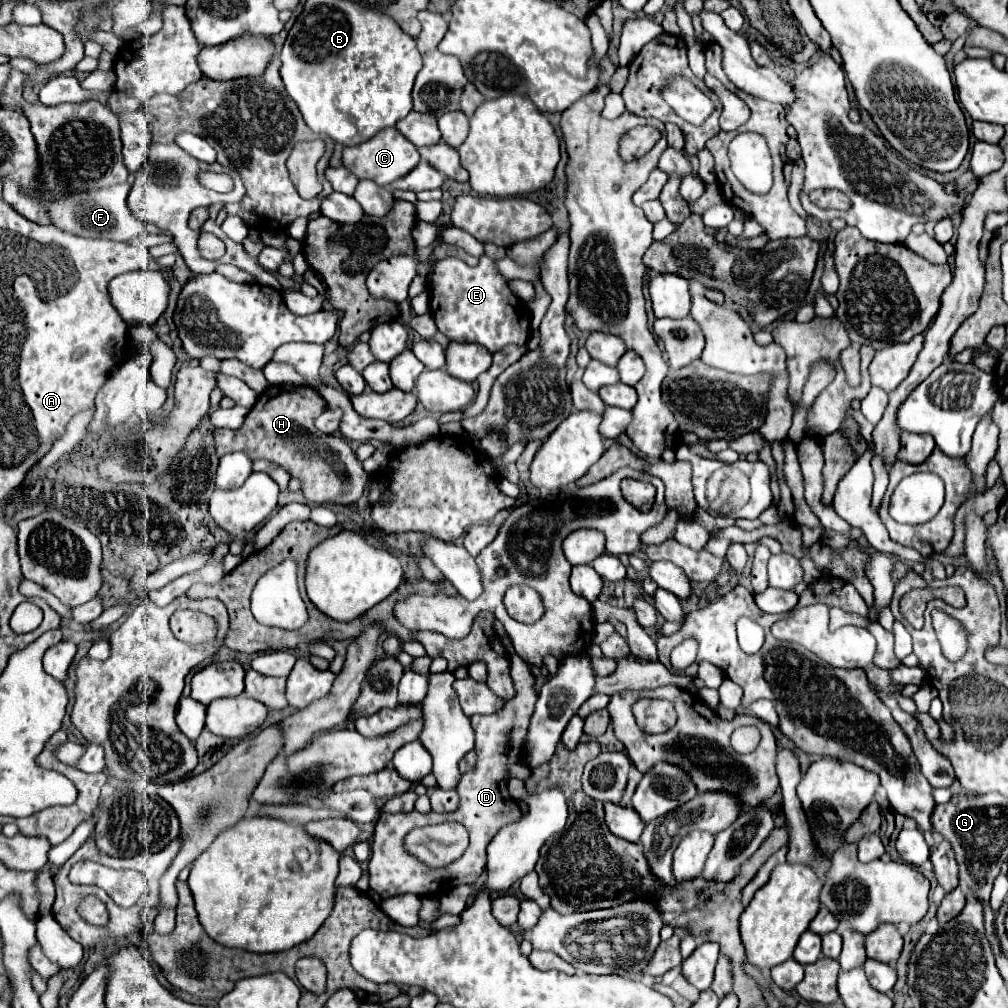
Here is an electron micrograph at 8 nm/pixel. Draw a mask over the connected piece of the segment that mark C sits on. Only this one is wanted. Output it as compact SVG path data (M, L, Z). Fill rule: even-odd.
M385 128L371 140L343 148L343 164L359 178L359 180L373 180L377 186L391 186L397 178L403 178L407 172L413 170L419 162L417 148L401 134L397 128Z

